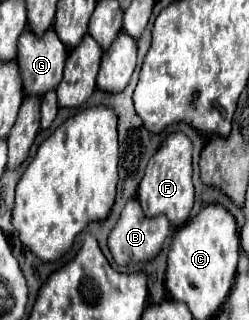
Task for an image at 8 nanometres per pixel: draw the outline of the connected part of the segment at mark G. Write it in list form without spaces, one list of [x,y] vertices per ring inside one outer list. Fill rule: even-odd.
[[[26,30],[20,36],[16,58],[24,94],[42,96],[56,88],[62,80],[66,58],[68,50],[54,30],[48,30],[42,38],[36,38],[30,30]]]

